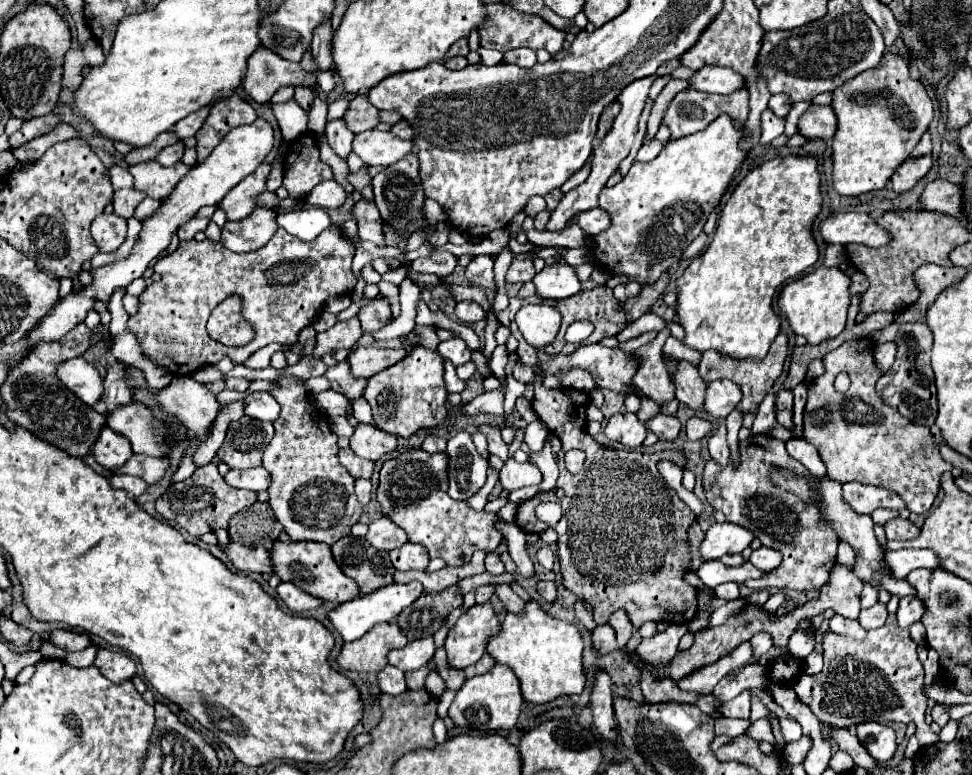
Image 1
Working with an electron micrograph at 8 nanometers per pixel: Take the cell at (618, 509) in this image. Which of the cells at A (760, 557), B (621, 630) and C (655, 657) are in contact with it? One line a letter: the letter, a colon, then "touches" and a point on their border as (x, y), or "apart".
A: apart
B: touches (626, 615)
C: touches (677, 623)

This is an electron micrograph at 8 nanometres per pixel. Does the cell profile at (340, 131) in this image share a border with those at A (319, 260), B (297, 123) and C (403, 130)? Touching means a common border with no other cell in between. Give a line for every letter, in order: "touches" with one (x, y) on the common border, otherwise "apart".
A: apart
B: apart
C: apart

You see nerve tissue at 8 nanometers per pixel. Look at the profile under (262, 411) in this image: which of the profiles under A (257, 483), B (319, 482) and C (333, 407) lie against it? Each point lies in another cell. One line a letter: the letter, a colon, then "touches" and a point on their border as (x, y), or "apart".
A: apart
B: touches (279, 406)
C: apart

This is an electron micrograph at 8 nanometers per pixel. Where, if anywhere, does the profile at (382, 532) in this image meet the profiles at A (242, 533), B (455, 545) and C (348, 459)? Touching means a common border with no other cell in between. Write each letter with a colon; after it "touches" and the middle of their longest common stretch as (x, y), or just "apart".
A: apart
B: touches (397, 525)
C: apart

